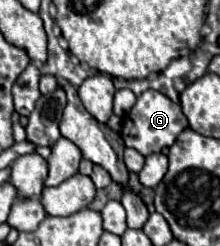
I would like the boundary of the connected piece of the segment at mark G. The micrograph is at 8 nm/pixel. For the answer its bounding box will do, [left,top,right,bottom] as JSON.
[122,90,188,156]

